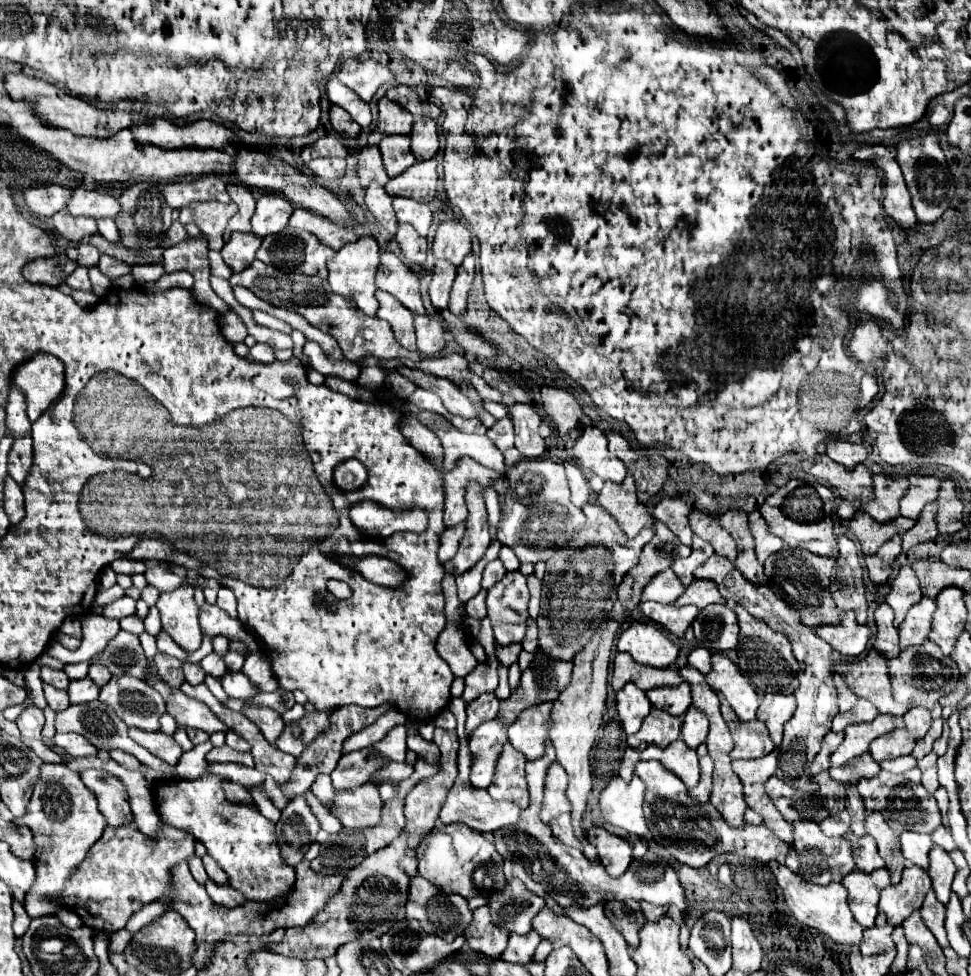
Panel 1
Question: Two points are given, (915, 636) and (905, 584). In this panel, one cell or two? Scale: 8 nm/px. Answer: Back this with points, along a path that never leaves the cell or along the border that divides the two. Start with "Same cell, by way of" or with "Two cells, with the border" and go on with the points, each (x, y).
Two cells, with the border (899, 629), (908, 611), (925, 596)

